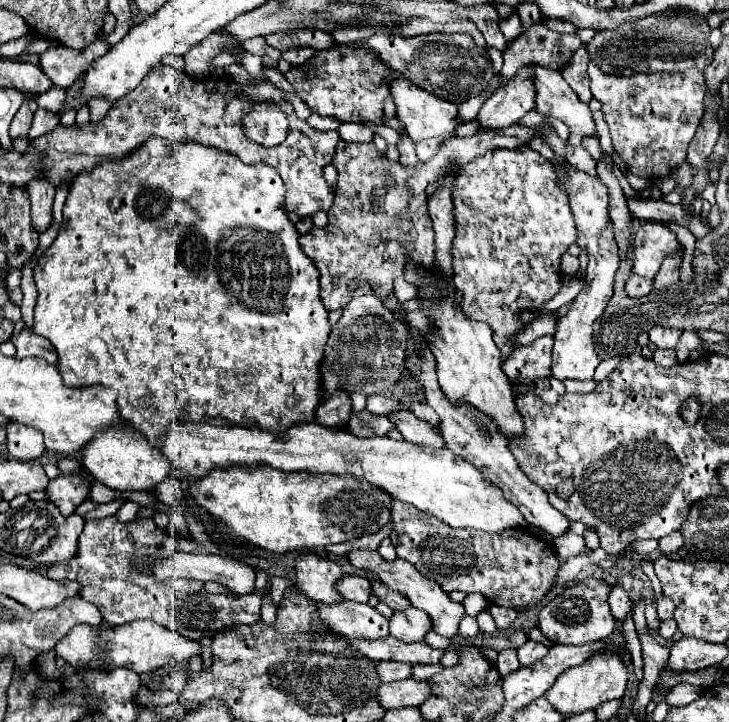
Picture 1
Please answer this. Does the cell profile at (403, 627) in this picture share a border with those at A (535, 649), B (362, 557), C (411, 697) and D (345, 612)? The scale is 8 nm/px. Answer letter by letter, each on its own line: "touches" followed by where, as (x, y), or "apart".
A: apart
B: touches (426, 613)
C: apart
D: touches (389, 626)

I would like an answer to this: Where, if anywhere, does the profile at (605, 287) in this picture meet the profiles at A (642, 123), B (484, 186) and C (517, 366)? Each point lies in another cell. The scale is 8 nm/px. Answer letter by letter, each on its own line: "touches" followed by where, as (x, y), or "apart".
A: apart
B: touches (569, 206)
C: touches (551, 356)

